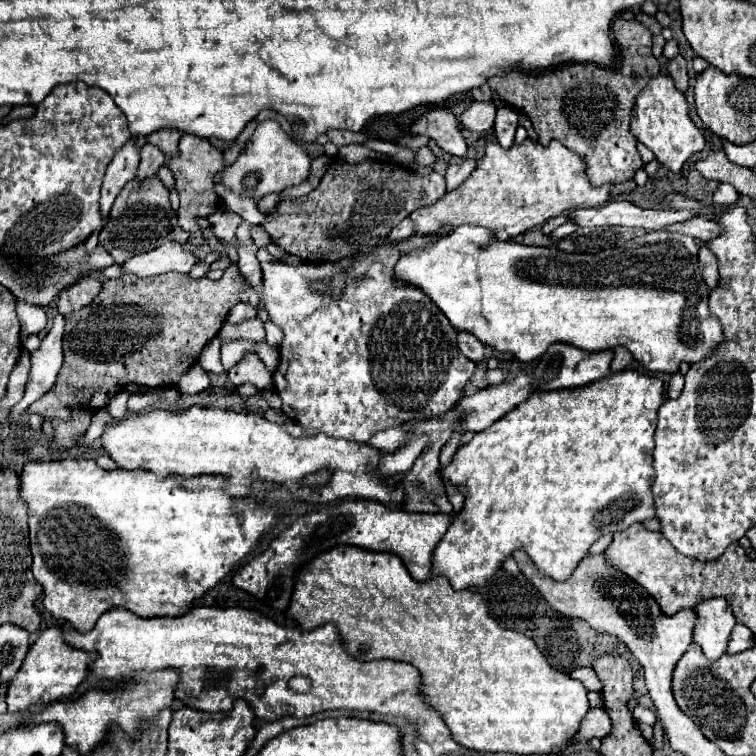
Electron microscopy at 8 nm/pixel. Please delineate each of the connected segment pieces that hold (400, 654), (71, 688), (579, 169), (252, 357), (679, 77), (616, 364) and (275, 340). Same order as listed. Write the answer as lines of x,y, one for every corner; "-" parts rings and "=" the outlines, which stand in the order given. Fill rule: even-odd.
336,546
314,558
298,574
286,614
304,630
332,622
348,656
356,660
398,660
416,666
424,678
424,696
444,716
452,738
470,750
512,754
564,752
572,746
580,722
590,710
584,684
548,666
532,638
500,628
482,606
484,600
478,592
454,590
444,576
416,582
394,554
=
52,626
40,632
38,640
30,646
20,672
8,684
8,712
24,712
44,708
56,700
64,700
76,692
88,674
90,662
98,658
96,652
86,652
70,646
64,640
62,626
=
526,138
522,144
502,148
498,142
488,142
476,170
452,192
444,194
436,204
418,208
410,214
418,234
434,234
442,224
452,228
462,224
484,226
498,240
510,240
518,234
542,226
546,220
576,208
600,206
608,200
608,188
594,188
586,174
586,162
576,152
568,150
560,140
548,146
=
246,354
232,370
230,370
230,380
236,386
242,384
254,384
260,390
268,390
272,386
272,374
268,368
262,364
262,360
256,354
=
678,54
674,60
670,60
668,64
668,74
674,78
674,84
680,92
688,90
688,72
686,72
686,60
=
618,346
614,348
614,360
612,360
612,372
618,372
618,370
626,370
630,364
634,362
634,356
632,352
628,352
626,348
=
269,320
264,322
264,327
266,331
267,344
272,346
272,348
278,349
278,346
282,343
284,336
282,330

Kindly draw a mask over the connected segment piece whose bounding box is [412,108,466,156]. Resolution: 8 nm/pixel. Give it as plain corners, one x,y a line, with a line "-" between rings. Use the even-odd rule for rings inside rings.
446,108
430,110
428,114
424,114
418,122
414,122
412,132
428,134
448,154
454,154
454,156
466,154
466,142
458,128
458,120

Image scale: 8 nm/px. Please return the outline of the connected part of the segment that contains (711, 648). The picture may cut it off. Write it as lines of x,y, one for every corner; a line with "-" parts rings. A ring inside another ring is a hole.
712,598
694,608
700,614
700,624
696,624
696,644
700,644
708,660
718,660
726,654
728,638
736,626
736,616
724,598

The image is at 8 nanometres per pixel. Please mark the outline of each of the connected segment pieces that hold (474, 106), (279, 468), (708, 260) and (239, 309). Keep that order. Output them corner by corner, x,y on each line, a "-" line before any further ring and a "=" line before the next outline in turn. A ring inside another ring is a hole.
472,102
460,116
460,128
482,134
492,128
494,118
496,106
492,102
=
190,406
182,412
178,410
164,410
164,408
154,408
150,412
132,412
128,410
124,418
112,418
110,424
106,424
104,434
102,434
102,448
104,452
120,466
126,470
132,468
148,468
160,476
166,474
180,474
180,476
202,476
202,474
222,474
228,476
228,492
232,496
244,496
248,492
250,484
254,480
262,482
292,482
292,480
302,480
304,476
318,472
318,470
332,470
334,476
328,486
318,490
300,490
296,494
280,492
274,490
268,494
268,500
304,500
304,502
328,502
334,498
346,498
346,496
360,496
360,498
376,498
378,502
384,504
400,504
402,502
402,492
394,490
394,486
386,486
386,480
374,474
374,468
378,464
380,450
370,446
370,444
360,444
360,442
350,442
350,440
336,440
336,438
326,438
324,434
316,434
310,438
294,438
290,436
284,426
272,424
266,418
258,414
238,414
234,410
220,410
220,408
202,408
202,406
=
700,246
698,258
700,258
702,278
704,278
706,286
708,286
710,290
714,290
716,284
718,284
718,264
716,264
716,258
714,258
712,252
708,252
708,248
704,248
704,246
=
240,302
232,308
232,312
228,314
228,322
236,324
240,320
246,320
246,318
254,318
256,316
256,308
252,304
246,304
246,302

